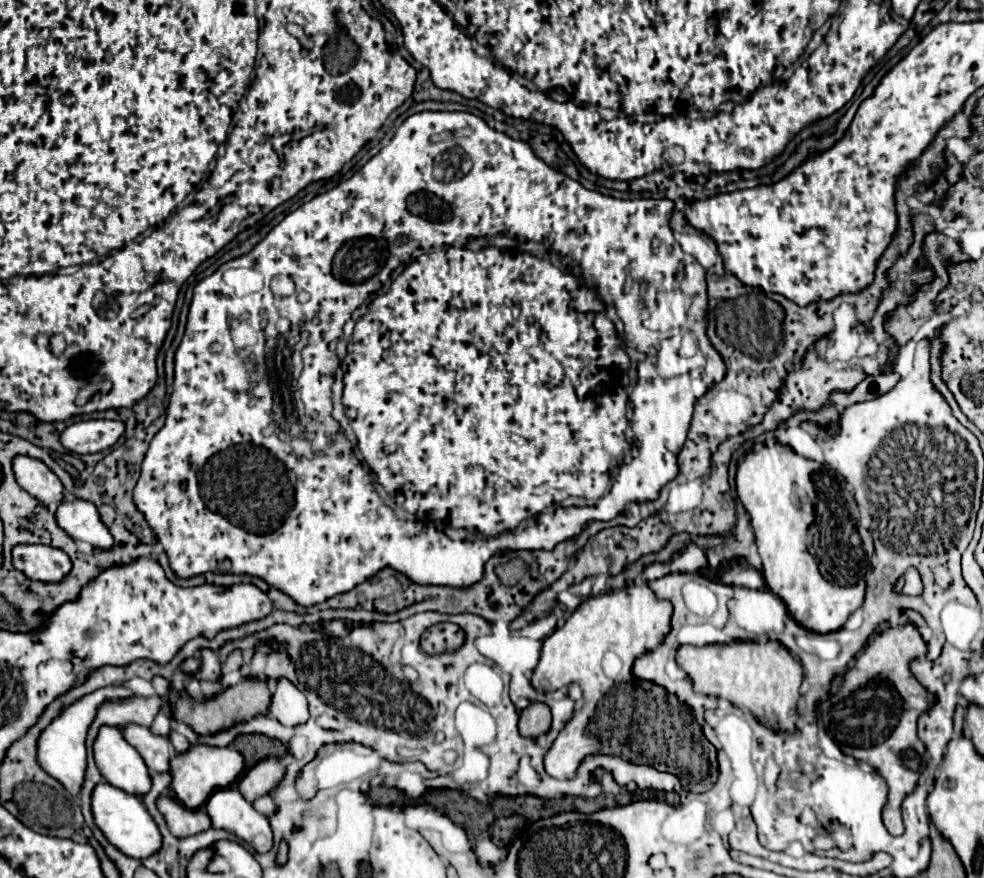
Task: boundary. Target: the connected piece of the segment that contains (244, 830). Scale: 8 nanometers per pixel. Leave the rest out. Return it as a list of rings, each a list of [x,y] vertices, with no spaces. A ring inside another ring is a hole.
[[[235,786],[215,790],[207,798],[205,810],[215,828],[223,828],[243,838],[257,852],[271,850],[273,834],[267,816],[259,814]]]

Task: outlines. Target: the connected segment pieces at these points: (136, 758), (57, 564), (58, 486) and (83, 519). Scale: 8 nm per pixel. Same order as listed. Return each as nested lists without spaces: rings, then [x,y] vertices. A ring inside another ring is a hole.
[[[101,726],[93,742],[93,758],[101,776],[131,794],[143,794],[151,788],[151,778],[143,758],[123,738],[115,726]]]
[[[17,544],[13,566],[31,580],[59,582],[71,570],[71,560],[63,550],[45,544]]]
[[[19,454],[13,458],[13,474],[17,484],[41,504],[59,504],[63,500],[63,484],[41,460]]]
[[[63,500],[55,510],[57,524],[75,540],[89,542],[95,548],[111,548],[113,536],[101,522],[95,504],[87,500]]]

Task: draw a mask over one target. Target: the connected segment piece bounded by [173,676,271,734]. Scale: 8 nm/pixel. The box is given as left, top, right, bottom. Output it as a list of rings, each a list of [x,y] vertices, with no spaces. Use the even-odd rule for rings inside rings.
[[[247,676],[239,684],[229,686],[207,700],[191,700],[189,696],[179,694],[177,700],[173,702],[173,714],[177,720],[181,718],[185,724],[189,724],[195,732],[213,734],[217,730],[229,728],[231,724],[235,724],[235,720],[249,720],[251,716],[263,714],[269,708],[269,702],[271,702],[271,692],[267,688],[267,682],[255,676]]]

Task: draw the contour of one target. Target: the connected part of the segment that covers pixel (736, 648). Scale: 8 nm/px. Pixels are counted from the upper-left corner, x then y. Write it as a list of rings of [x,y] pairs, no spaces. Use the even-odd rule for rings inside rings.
[[[735,640],[729,644],[679,646],[675,660],[679,668],[685,670],[691,678],[695,692],[721,696],[739,708],[749,708],[759,720],[767,720],[771,728],[777,728],[781,732],[795,730],[803,670],[781,642]]]

